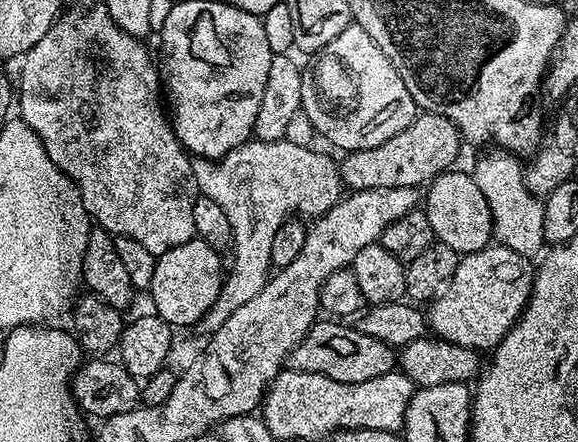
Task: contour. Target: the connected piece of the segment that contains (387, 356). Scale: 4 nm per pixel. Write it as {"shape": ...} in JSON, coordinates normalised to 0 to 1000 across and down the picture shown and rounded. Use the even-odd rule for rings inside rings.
{"shape":[[[552,722],[540,735],[524,769],[507,785],[500,810],[502,833],[529,844],[554,844],[569,857],[583,857],[583,867],[631,867],[631,857],[652,857],[652,848],[666,848],[678,842],[687,826],[687,799],[682,787],[659,767],[645,767],[645,758],[631,758],[612,733],[588,731],[580,722]]]}

